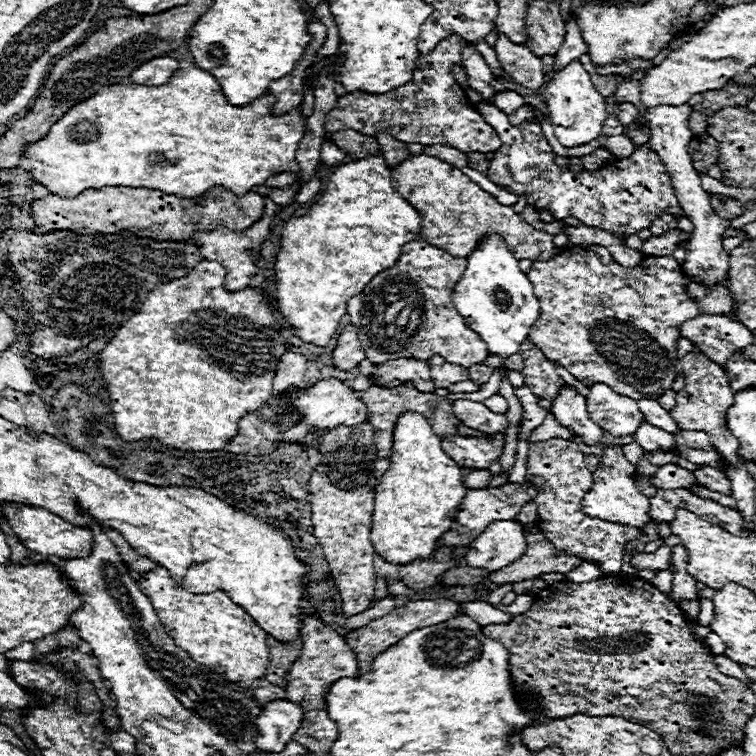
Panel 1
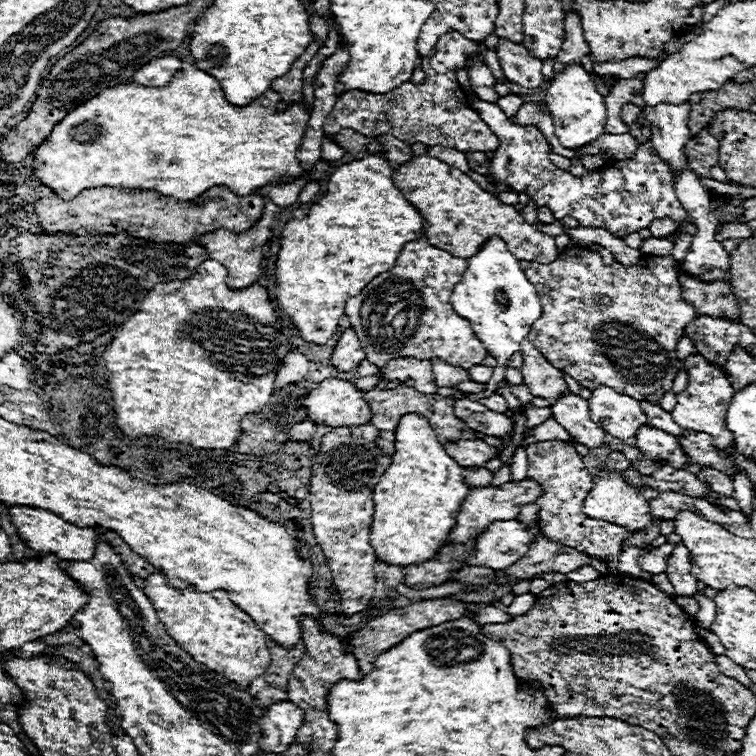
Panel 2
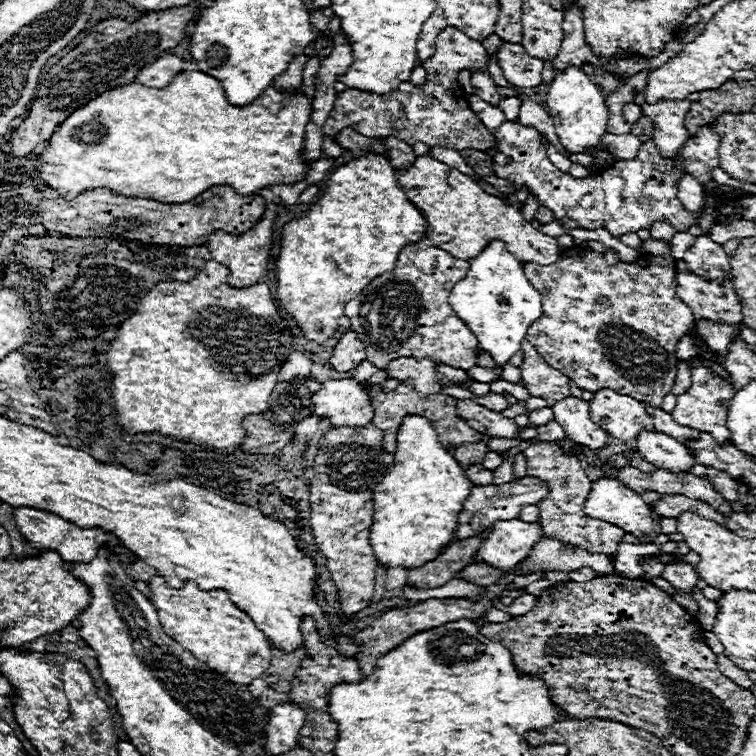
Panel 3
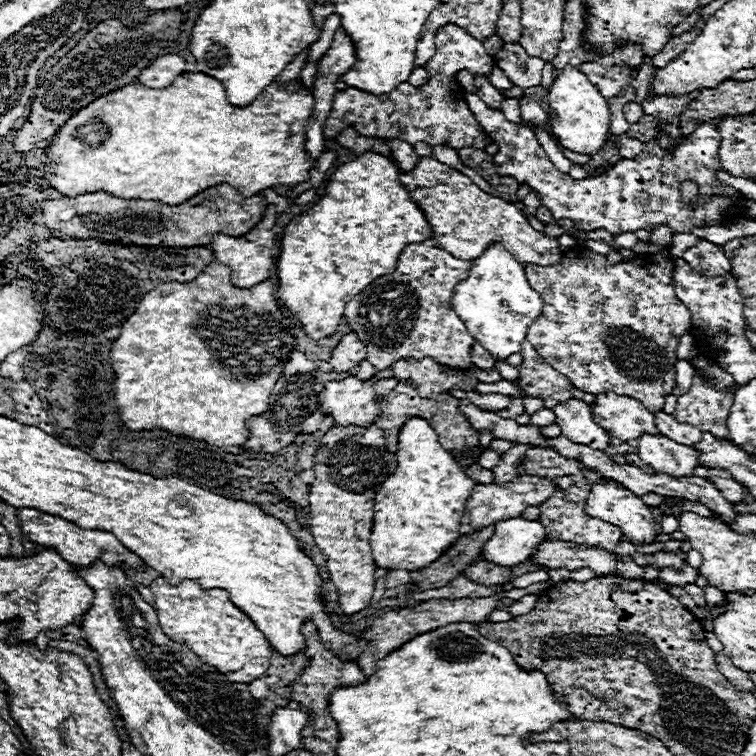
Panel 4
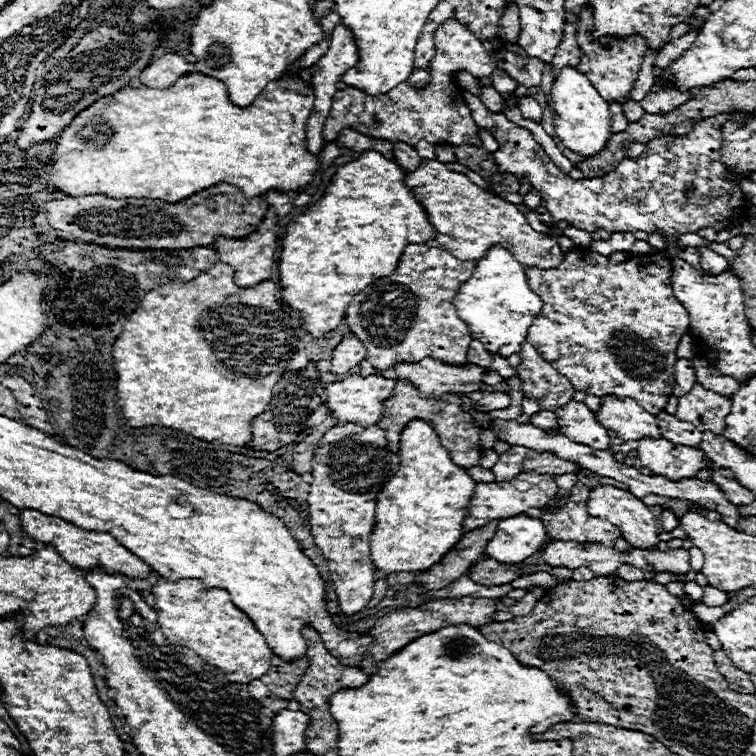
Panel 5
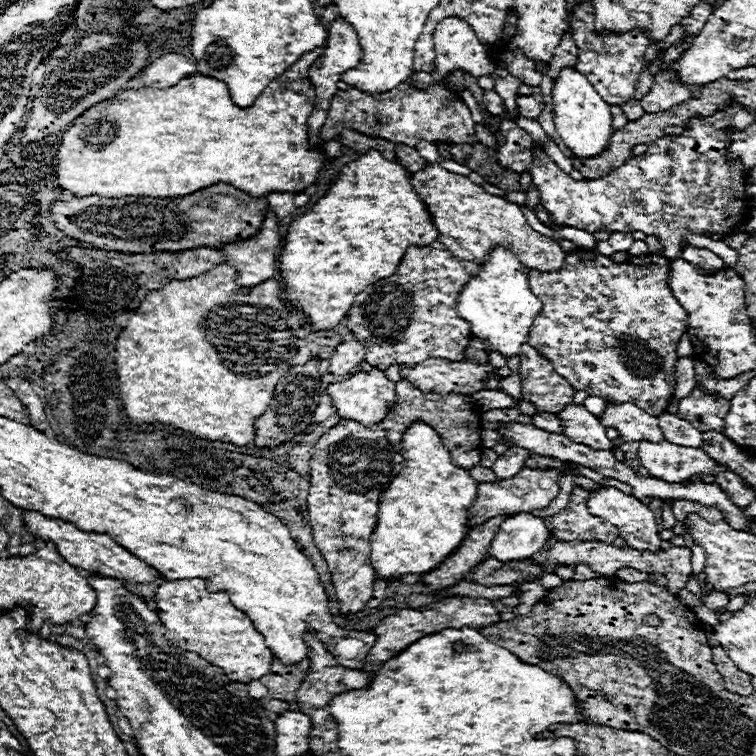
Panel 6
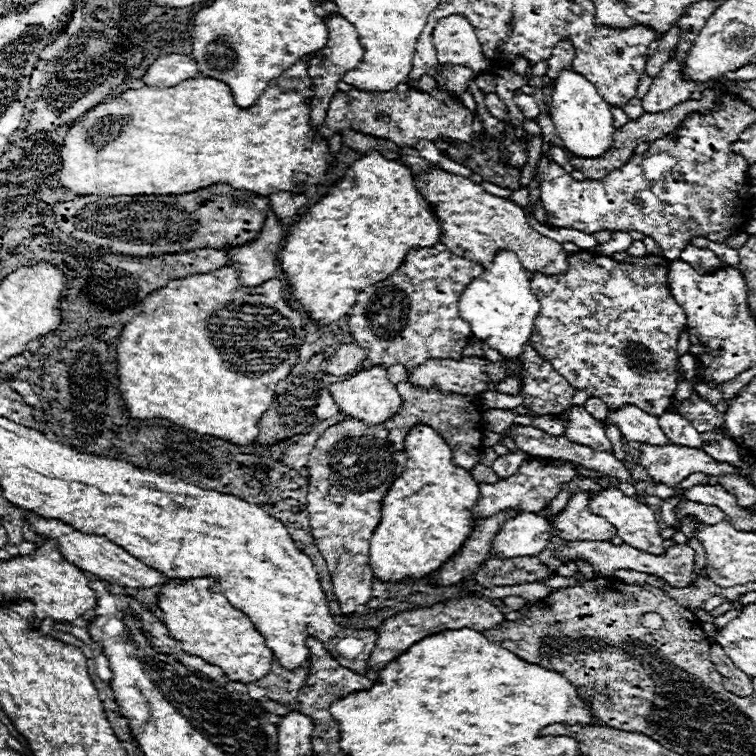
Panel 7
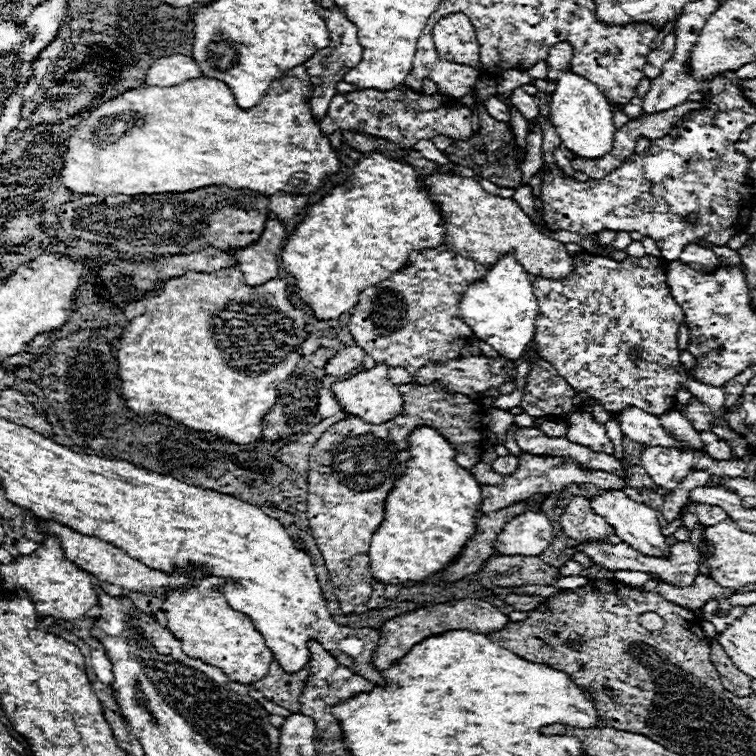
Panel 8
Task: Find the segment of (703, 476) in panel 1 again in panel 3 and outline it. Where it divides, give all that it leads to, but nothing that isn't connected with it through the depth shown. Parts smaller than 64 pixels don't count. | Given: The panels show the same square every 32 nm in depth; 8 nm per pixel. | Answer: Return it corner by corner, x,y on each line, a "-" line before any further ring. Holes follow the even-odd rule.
706,468
706,474
704,474
702,478
706,478
706,480
714,486
714,490
716,490
718,494
722,494
726,500
736,500
736,498
738,498
734,478
732,478
732,476
728,476
726,472

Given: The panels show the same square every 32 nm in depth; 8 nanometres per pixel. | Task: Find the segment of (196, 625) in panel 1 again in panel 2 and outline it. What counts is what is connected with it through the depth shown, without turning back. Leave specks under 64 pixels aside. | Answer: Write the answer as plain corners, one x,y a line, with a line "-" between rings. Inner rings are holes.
158,570
144,580
144,592
146,592
146,596
150,596
150,602
154,604
158,618
166,628
166,634
172,636
178,646
182,646
186,652
190,652
190,656
196,662
206,664
210,670
224,674
228,680
232,680
244,688
248,688
254,678
258,678
266,672
266,668
270,664
270,650
266,646
264,630
260,630
256,626
256,622
244,610
240,610
228,598
228,594
224,590
214,590
214,592
192,592
190,588
180,590
180,588
170,586
166,574

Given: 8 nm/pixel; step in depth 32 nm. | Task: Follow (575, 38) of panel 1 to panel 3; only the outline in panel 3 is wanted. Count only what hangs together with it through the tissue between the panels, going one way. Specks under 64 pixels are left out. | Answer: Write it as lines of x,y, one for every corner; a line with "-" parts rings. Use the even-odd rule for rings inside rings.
570,6
566,10
564,16
564,42
560,46
558,56
552,60
554,70
562,72
566,66
570,64
582,64
584,60
588,62
598,62
596,56
592,54
592,50
588,48
586,40
584,40
584,30
582,30
582,12
574,6

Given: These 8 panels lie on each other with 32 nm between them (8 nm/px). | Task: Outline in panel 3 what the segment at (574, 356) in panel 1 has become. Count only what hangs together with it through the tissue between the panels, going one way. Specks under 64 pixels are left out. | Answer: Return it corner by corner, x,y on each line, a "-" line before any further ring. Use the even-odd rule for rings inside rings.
566,248
552,266
526,264
526,278
542,296
542,316
530,326
526,340
542,352
542,358
572,378
580,388
596,392
598,388
612,388
634,396
636,400
660,408
662,398
672,390
676,378
676,344
694,322
692,308
676,296
676,264
662,256
642,254
634,264
606,266
602,254
588,248

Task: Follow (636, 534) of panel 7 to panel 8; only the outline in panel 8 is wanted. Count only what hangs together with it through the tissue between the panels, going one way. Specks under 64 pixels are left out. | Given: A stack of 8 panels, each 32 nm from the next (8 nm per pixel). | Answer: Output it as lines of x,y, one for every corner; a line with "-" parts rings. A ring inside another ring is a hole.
606,490
604,494
590,500
590,508
614,528
616,536
622,542
630,544
632,548
638,548
638,552
646,552
648,556
668,556
670,546
666,546
666,538
662,536
662,528
658,524
656,510
652,510
650,506
634,502
620,490

